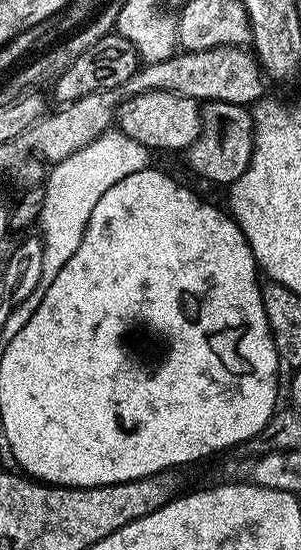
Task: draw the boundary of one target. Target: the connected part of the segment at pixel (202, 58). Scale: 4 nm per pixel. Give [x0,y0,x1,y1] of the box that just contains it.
[131,48,263,106]

